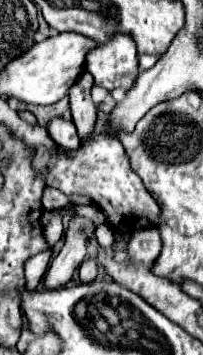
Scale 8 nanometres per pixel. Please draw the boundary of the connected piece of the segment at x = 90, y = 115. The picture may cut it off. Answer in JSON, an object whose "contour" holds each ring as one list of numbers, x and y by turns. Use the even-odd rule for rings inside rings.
{"contour":[[84,71,84,75,78,77,78,81,70,87,70,109,72,109,72,121,78,129,80,139,86,139,92,129,94,129,94,121,96,121,96,105,90,99,90,89,94,85,92,75,86,77,88,71]]}

